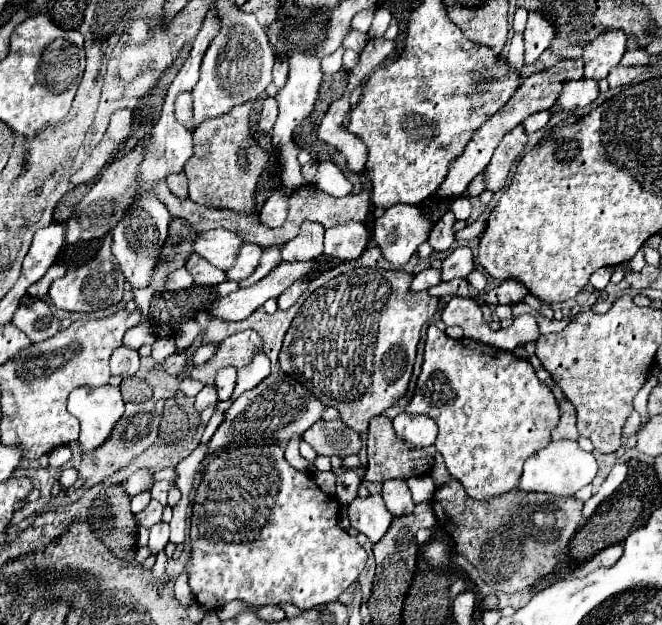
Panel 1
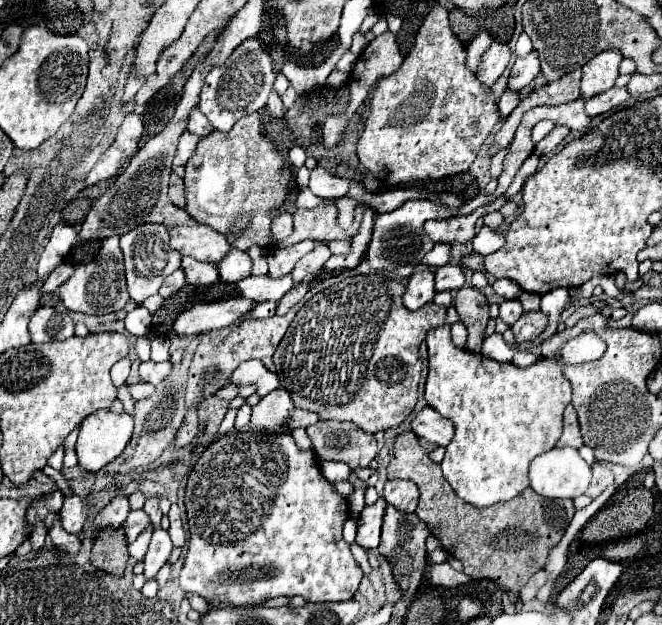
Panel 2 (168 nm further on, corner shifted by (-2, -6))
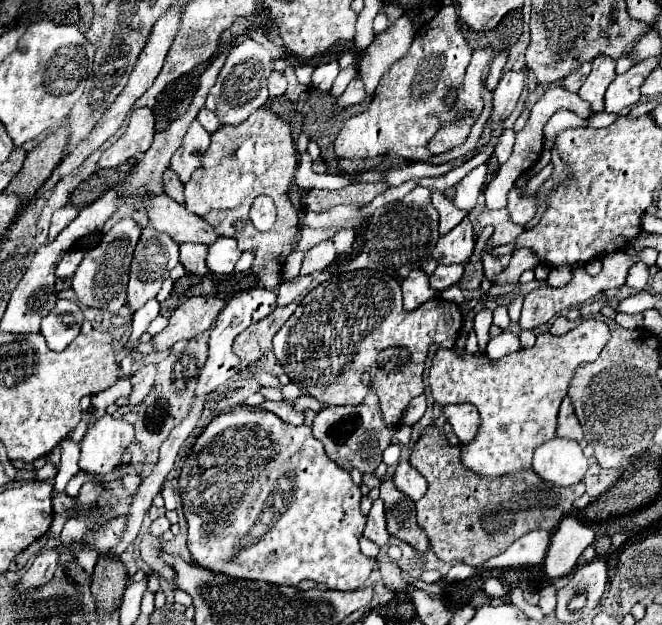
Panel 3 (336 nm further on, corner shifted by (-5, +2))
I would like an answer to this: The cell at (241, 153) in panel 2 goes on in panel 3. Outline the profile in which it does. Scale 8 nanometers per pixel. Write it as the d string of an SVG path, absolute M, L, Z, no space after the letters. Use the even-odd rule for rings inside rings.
M261 108L239 126L221 126L211 136L211 148L203 156L203 168L197 170L185 186L185 208L189 212L213 224L219 236L235 238L241 252L255 252L251 270L267 290L281 284L281 268L293 250L299 228L297 210L287 198L289 184L297 170L297 156L289 126L273 112ZM259 194L271 196L277 206L277 222L269 232L259 232L249 218L249 208Z

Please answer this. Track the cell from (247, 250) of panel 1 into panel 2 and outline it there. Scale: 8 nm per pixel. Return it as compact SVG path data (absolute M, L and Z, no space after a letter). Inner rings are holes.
M232 248L226 256L226 260L222 260L222 264L218 264L218 272L224 282L238 282L252 274L252 260L250 260L248 252Z

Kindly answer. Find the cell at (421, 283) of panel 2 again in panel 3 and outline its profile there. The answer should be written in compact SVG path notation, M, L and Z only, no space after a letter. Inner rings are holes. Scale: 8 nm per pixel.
M413 270L409 272L407 278L401 280L401 290L403 290L403 302L405 308L411 312L425 304L427 300L433 300L437 292L429 288L429 276L423 270Z

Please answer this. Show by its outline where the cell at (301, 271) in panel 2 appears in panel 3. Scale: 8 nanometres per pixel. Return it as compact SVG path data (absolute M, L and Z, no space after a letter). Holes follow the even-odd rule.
M325 240L325 242L321 242L321 244L317 244L317 246L313 246L311 250L305 252L305 260L303 260L303 266L301 266L301 274L311 274L315 270L323 270L333 260L335 260L333 240Z

